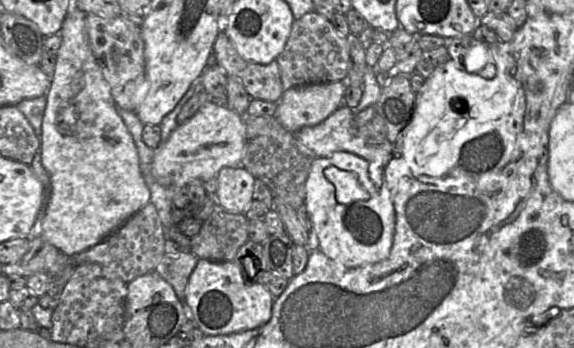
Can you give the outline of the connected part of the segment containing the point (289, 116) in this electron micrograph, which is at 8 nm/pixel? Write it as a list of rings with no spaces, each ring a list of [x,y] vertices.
[[[343,81],[318,83],[284,91],[275,113],[279,123],[290,133],[323,122],[342,104]]]

